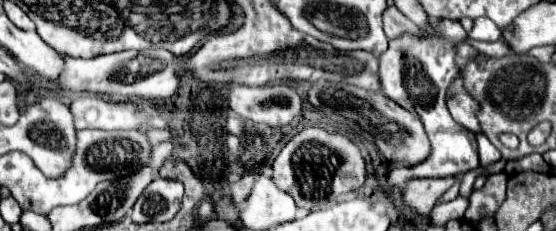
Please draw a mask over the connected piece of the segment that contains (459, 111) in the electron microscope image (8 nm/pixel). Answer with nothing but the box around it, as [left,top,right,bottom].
[447,78,481,132]

